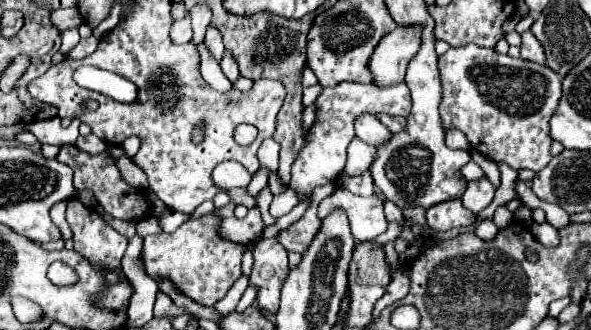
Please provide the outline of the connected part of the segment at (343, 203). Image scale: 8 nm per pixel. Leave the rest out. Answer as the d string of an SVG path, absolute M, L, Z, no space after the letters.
M337 188L331 196L319 204L319 220L327 218L333 210L341 208L351 224L351 234L355 240L371 240L387 230L387 220L383 214L383 200L379 196L355 196L343 188Z

